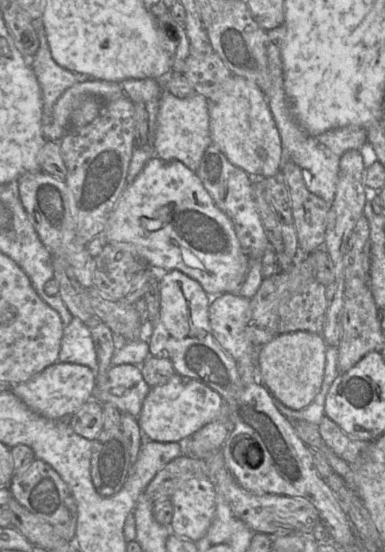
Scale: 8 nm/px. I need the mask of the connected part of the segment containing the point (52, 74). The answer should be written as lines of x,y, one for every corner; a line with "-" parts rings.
41,18
33,19
32,26
37,35
39,47
36,54
28,59
41,90
42,131
46,140
54,141
50,135
50,126
53,123
53,108
57,99
69,87
78,82
87,81
91,77
58,65
51,56

